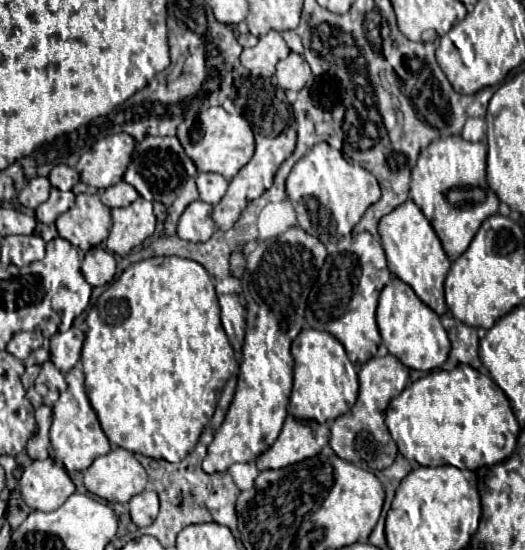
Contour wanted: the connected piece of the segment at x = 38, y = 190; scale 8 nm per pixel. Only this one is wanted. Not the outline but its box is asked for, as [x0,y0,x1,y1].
[19,178,51,208]

